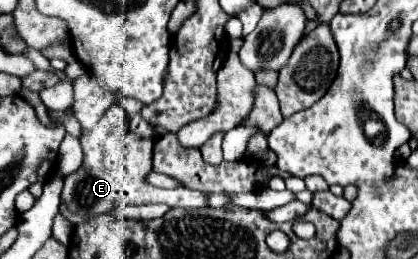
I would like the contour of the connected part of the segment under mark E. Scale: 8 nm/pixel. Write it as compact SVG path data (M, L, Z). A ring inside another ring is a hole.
M115 102L95 128L81 134L83 164L73 174L65 176L65 186L61 192L59 214L65 216L71 226L79 226L97 214L111 212L127 204L167 204L171 208L203 208L207 206L205 194L189 188L165 190L147 182L151 168L153 140L143 140L129 132L127 112Z

